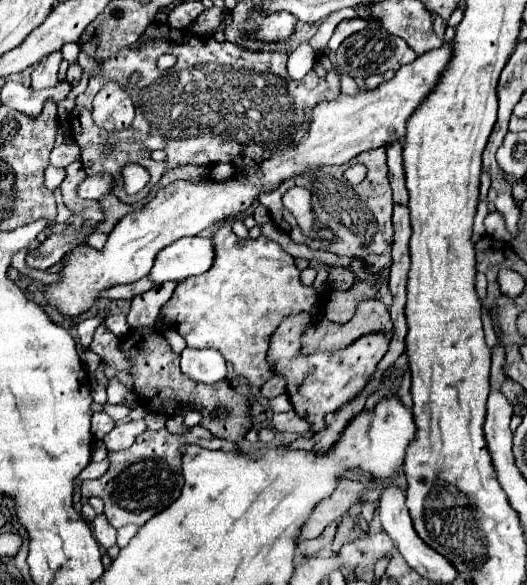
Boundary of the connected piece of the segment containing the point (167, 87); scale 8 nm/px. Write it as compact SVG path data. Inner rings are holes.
M150 24L136 44L100 64L102 74L90 78L88 88L76 98L68 122L74 140L82 146L82 166L86 174L108 172L116 178L124 164L142 164L150 172L150 182L136 196L126 194L124 202L132 204L146 198L150 188L158 184L160 176L178 166L194 164L208 168L216 164L232 164L238 156L248 156L252 162L260 164L262 160L294 150L308 130L314 106L322 100L336 100L340 96L340 74L330 64L328 56L320 56L320 66L326 70L326 78L320 78L316 68L312 68L302 80L292 82L286 74L286 58L288 52L282 50L246 50L228 40L216 42L214 38L198 38L188 30L176 30L168 24ZM170 52L176 56L176 64L168 72L158 70L158 56ZM132 72L142 74L140 86L134 90L128 88L136 108L132 126L122 132L92 128L94 122L90 114L94 96L106 82L128 86ZM156 148L164 150L170 162L150 160L150 152Z

